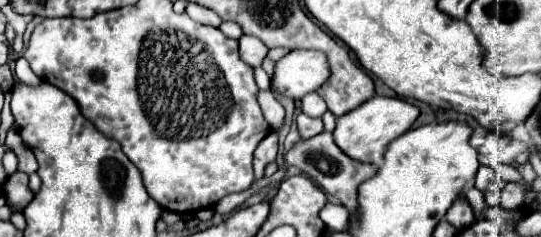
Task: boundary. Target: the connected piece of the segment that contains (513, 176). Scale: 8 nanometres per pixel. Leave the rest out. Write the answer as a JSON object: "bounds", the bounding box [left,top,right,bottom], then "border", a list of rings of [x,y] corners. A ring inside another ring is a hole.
{"bounds":[496,165,520,181],"border":[[[496,165],[496,175],[502,179],[502,181],[520,181],[520,173],[512,167],[512,165]]]}

